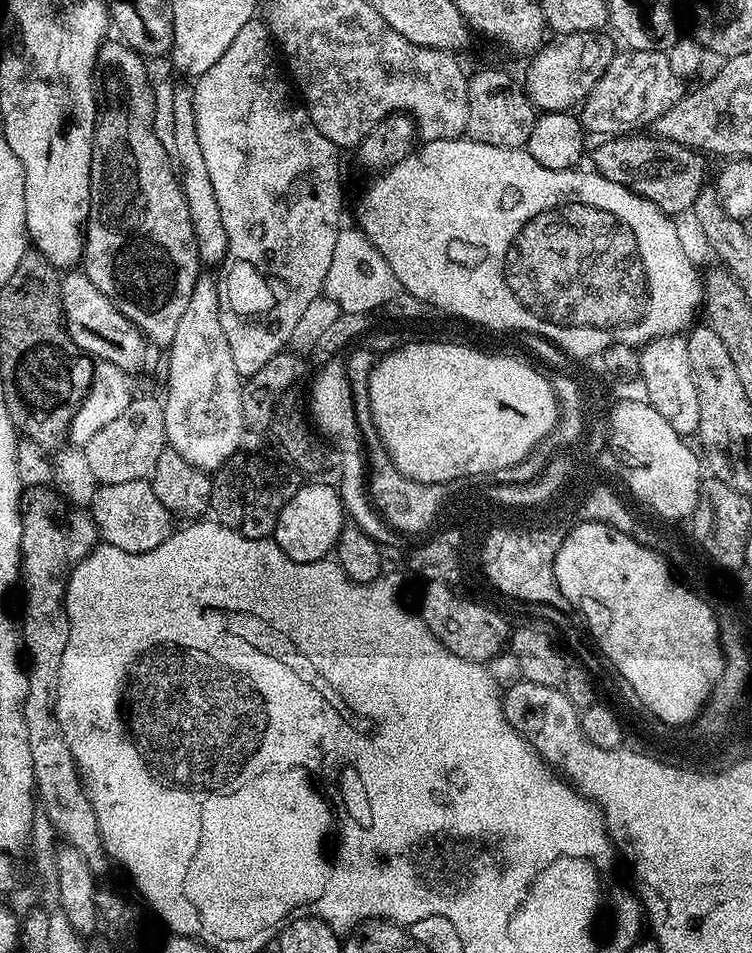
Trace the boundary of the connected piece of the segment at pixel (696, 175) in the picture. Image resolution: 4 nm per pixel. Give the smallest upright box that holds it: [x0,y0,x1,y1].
[591,134,704,214]

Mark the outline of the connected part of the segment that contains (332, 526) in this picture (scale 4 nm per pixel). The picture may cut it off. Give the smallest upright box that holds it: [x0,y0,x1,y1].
[274,484,346,564]

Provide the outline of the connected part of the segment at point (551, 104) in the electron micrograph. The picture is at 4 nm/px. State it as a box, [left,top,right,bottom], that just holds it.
[522,32,614,112]

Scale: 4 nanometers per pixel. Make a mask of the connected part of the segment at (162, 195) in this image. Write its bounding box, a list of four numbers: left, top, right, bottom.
[82,42,202,350]

